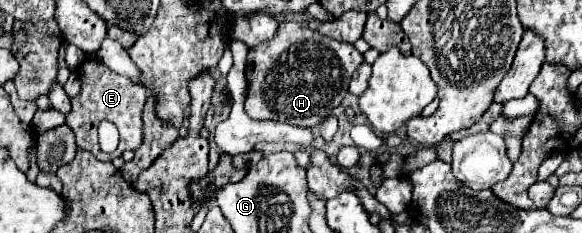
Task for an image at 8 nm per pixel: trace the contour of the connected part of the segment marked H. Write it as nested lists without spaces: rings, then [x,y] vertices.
[[[283,21],[273,39],[263,41],[257,47],[249,49],[247,55],[249,93],[245,101],[245,111],[251,119],[275,119],[299,127],[319,125],[323,119],[331,115],[335,107],[341,105],[343,97],[347,95],[351,75],[361,63],[363,63],[363,55],[351,43],[323,37],[317,29],[309,29],[295,21]]]

